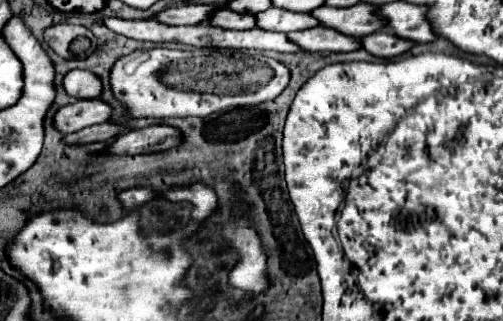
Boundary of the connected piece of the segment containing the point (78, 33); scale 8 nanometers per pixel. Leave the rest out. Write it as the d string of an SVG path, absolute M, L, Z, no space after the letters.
M57 24L57 26L51 26L49 30L45 30L45 38L49 42L49 46L61 54L63 58L73 58L73 50L71 50L71 44L79 38L85 38L89 44L95 46L95 36L89 28L83 28L83 26L75 26L75 24Z

